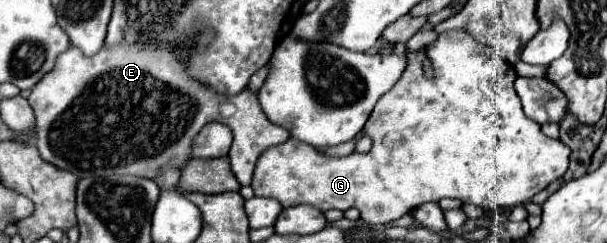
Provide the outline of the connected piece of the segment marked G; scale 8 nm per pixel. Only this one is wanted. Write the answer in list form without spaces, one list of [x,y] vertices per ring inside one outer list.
[[[446,31],[426,49],[406,51],[406,61],[402,77],[378,99],[366,121],[364,133],[372,139],[372,149],[366,155],[350,153],[348,157],[328,159],[314,147],[288,139],[282,145],[266,149],[258,159],[252,179],[254,195],[278,199],[282,207],[312,205],[320,211],[346,211],[356,207],[368,225],[380,225],[400,219],[422,203],[440,201],[444,197],[474,203],[488,211],[516,207],[566,173],[570,147],[546,137],[540,125],[524,115],[518,95],[514,93],[514,79],[518,75],[494,49],[478,43],[466,31]]]

